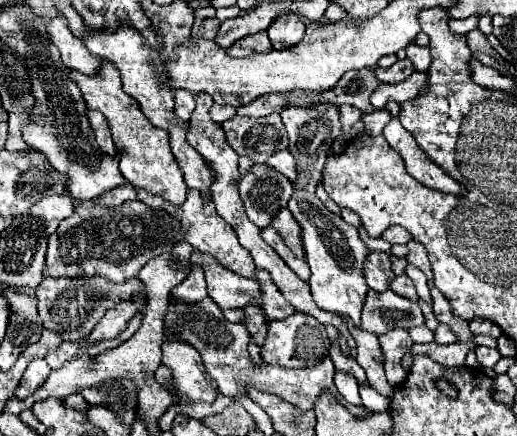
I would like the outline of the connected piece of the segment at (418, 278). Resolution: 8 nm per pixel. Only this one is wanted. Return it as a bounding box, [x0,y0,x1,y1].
[405,266,431,306]

